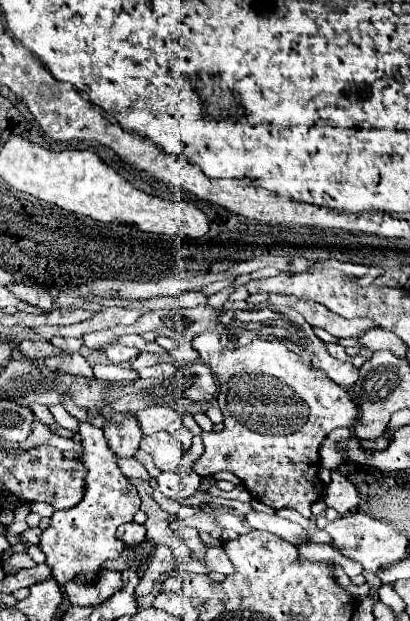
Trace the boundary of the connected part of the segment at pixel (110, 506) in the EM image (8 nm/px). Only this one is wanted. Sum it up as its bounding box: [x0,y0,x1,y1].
[39,423,141,591]

